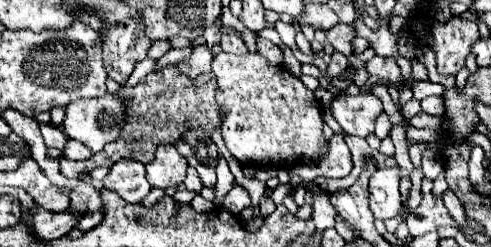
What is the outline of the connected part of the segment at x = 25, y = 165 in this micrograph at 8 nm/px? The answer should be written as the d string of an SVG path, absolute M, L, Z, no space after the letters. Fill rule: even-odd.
M31 157L25 158L21 162L21 166L17 168L17 172L19 172L19 187L23 188L37 202L39 208L45 208L49 212L67 210L69 200L65 200L65 196L61 196L53 188L53 184L49 184L49 180L45 180L45 176L35 160Z

